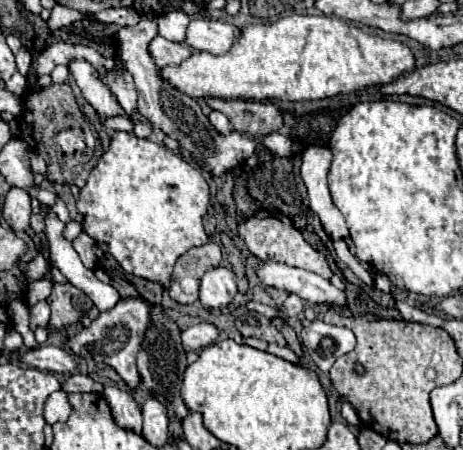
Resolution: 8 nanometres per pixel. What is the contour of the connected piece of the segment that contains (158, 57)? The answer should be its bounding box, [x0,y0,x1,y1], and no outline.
[150,36,190,68]

